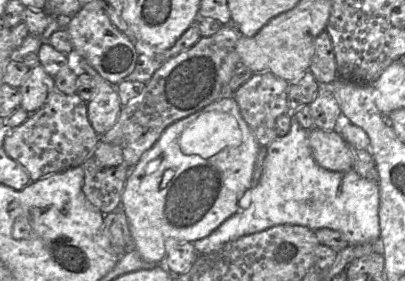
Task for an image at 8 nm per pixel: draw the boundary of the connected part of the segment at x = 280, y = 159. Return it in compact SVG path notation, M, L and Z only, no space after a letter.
M290 114L291 127L287 135L276 137L267 147L260 179L240 199L240 210L225 220L215 231L205 238L193 242L200 254L216 251L240 237L264 231L277 225L300 225L317 230L329 228L341 232L350 245L378 242L380 239L379 206L380 190L376 181L362 178L354 169L334 172L320 167L312 154L308 133Z

